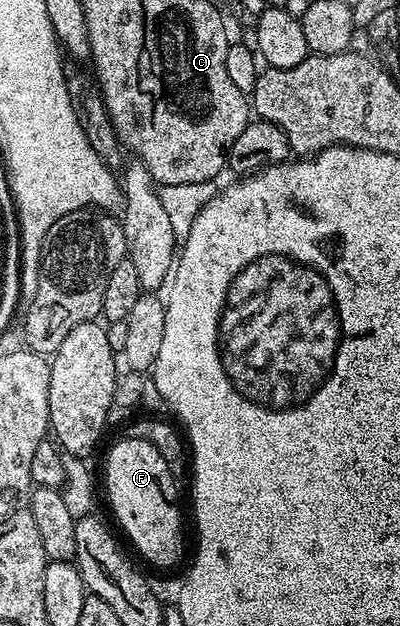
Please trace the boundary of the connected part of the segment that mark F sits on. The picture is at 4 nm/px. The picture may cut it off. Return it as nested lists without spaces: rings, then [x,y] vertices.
[[[122,437],[105,455],[105,491],[113,506],[113,515],[134,549],[157,567],[175,566],[185,551],[177,483],[167,461],[163,461],[163,453],[147,441]]]

